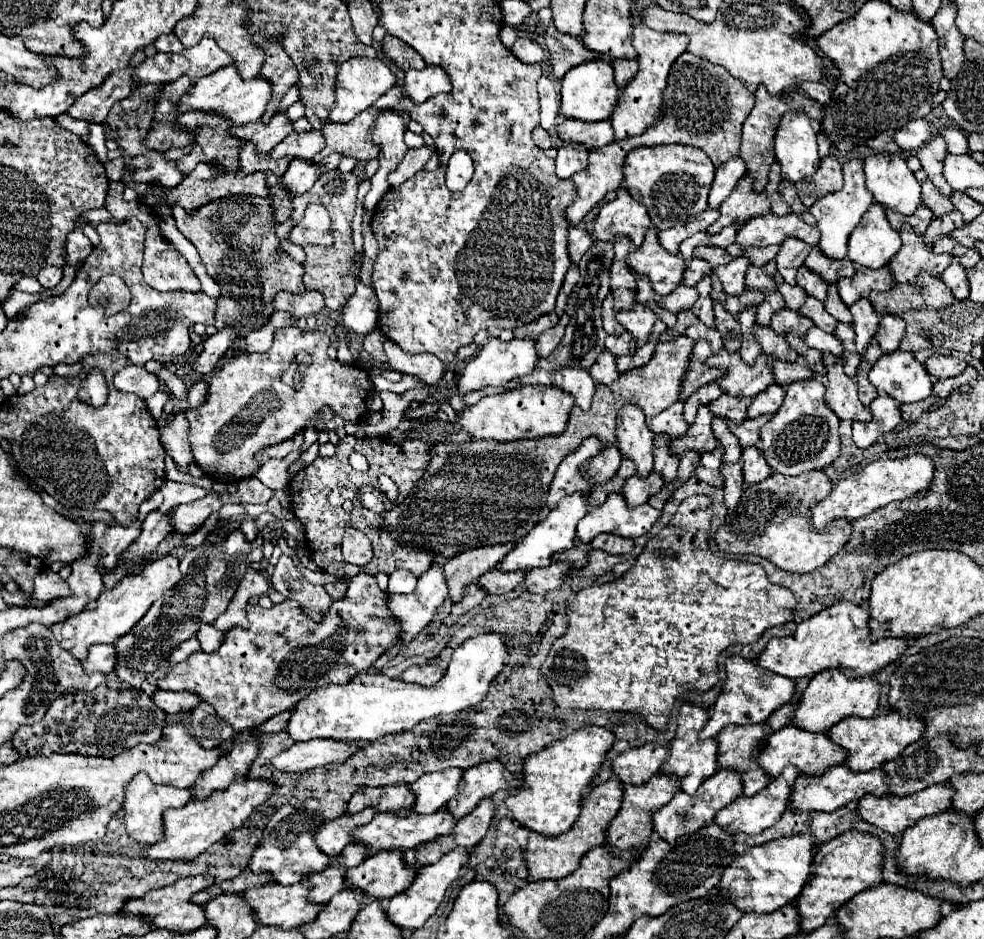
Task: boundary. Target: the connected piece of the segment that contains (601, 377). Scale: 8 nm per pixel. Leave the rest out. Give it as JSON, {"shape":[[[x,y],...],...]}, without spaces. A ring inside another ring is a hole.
{"shape":[[[601,353],[595,361],[595,365],[589,369],[589,375],[593,377],[595,383],[601,383],[601,385],[611,385],[619,373],[617,373],[617,367],[615,367],[615,357],[611,353]]]}

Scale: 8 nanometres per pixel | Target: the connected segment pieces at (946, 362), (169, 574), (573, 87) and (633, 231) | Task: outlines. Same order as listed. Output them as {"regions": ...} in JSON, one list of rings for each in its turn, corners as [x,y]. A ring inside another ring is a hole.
{"regions":[[[[935,355],[935,357],[929,357],[923,367],[927,369],[927,373],[929,373],[931,377],[947,379],[947,377],[957,377],[957,375],[961,375],[963,369],[967,367],[967,363],[965,363],[963,359],[957,359],[957,357]]],[[[167,555],[159,561],[149,563],[137,577],[123,577],[115,589],[111,591],[103,591],[97,597],[97,607],[93,611],[81,611],[77,615],[67,617],[65,621],[57,623],[51,627],[55,639],[59,641],[59,645],[63,649],[67,649],[75,659],[85,661],[87,659],[87,651],[91,645],[95,643],[115,643],[119,637],[123,637],[125,633],[129,633],[139,621],[141,617],[149,611],[149,607],[169,589],[173,589],[181,579],[181,571],[179,571],[179,559],[173,555]]],[[[589,61],[585,65],[573,67],[561,81],[561,109],[559,113],[565,119],[579,119],[579,121],[605,121],[611,117],[619,89],[613,81],[613,67],[611,61]]],[[[621,187],[617,191],[617,199],[601,207],[593,225],[593,237],[597,241],[613,241],[617,235],[625,235],[635,247],[639,247],[649,227],[651,219],[647,215],[647,209],[629,197],[629,193],[625,193]]]]}

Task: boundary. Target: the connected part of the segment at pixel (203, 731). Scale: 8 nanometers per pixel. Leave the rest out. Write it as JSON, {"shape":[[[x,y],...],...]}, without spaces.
{"shape":[[[199,703],[191,711],[191,731],[193,737],[207,749],[221,747],[229,743],[231,737],[235,735],[235,731],[229,729],[229,725],[223,719],[219,719],[213,713],[213,707],[207,703]]]}

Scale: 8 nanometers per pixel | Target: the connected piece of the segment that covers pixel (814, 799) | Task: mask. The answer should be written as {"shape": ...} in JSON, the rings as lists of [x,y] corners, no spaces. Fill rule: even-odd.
{"shape":[[[837,765],[833,769],[827,769],[821,777],[799,775],[795,779],[791,795],[789,795],[789,809],[797,811],[797,813],[809,813],[809,811],[831,813],[851,801],[859,801],[863,795],[875,795],[875,797],[889,795],[889,789],[885,789],[885,785],[883,785],[881,769],[875,769],[869,773],[849,773],[849,769],[845,769],[845,765]]]}

